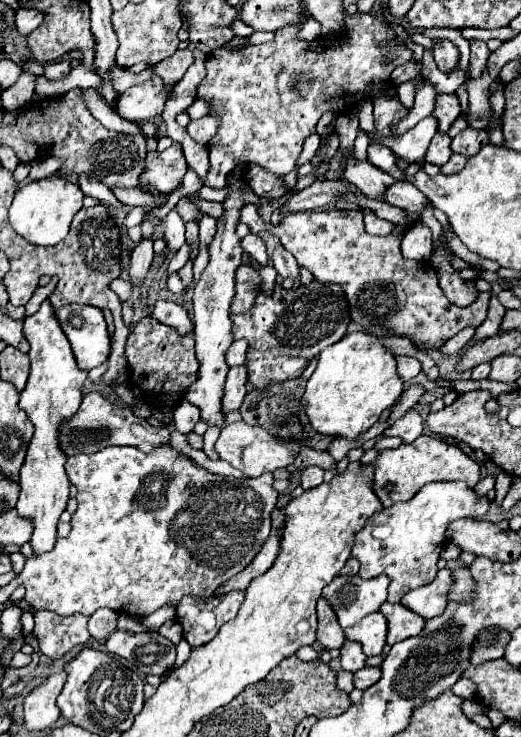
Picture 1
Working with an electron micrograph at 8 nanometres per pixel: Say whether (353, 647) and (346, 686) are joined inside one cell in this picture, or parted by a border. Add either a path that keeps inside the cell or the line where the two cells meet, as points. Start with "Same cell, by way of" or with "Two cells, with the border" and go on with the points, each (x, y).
Two cells, with the border (340, 656), (341, 668), (343, 668), (343, 670), (346, 670), (347, 672), (352, 673)

